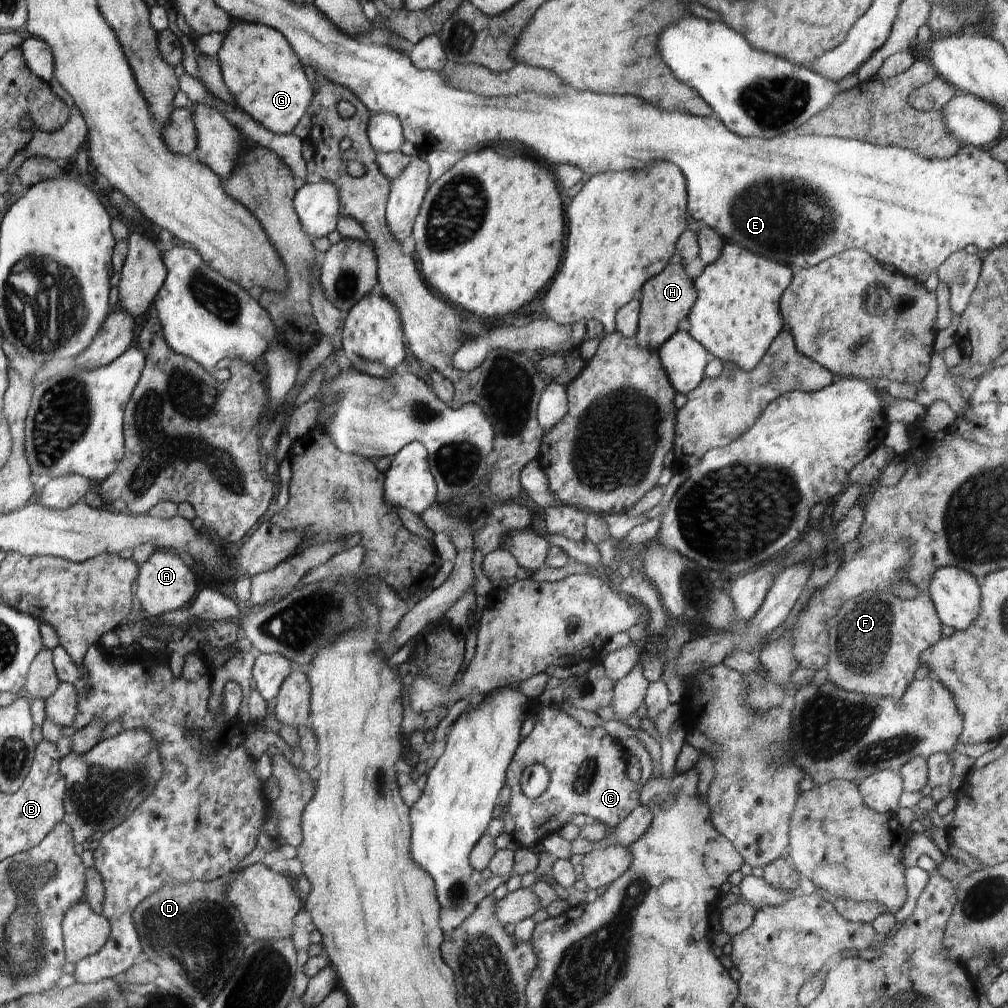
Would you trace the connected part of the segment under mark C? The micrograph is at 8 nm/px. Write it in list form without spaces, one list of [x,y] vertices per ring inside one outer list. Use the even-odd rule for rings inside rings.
[[[557,704],[542,706],[540,712],[534,716],[534,720],[532,732],[520,741],[518,750],[510,762],[505,782],[511,788],[511,797],[505,810],[514,816],[516,822],[512,835],[520,847],[531,849],[552,832],[556,832],[570,822],[572,814],[586,814],[589,820],[600,821],[608,827],[615,827],[640,804],[640,789],[636,788],[637,784],[630,780],[626,773],[628,755],[621,746],[621,742],[610,736],[602,726],[586,728]],[[530,764],[544,764],[546,770],[550,772],[550,784],[546,792],[535,799],[528,798],[521,789],[522,770]]]

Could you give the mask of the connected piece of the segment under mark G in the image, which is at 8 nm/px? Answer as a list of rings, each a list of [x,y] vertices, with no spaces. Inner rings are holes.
[[[235,21],[215,56],[238,107],[270,132],[281,135],[292,133],[315,96],[308,84],[305,66],[290,46],[291,43],[275,27]]]

